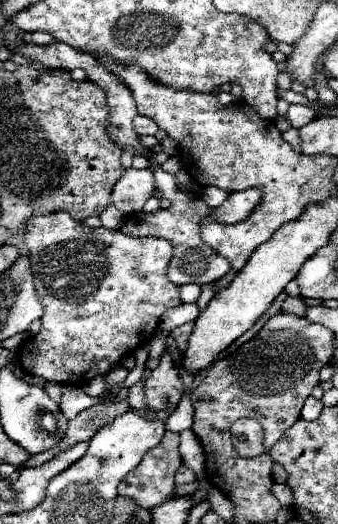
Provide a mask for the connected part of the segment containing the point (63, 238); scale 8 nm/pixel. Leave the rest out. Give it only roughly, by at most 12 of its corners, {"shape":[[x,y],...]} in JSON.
{"shape":[[69,213],[25,243],[29,375],[105,375],[181,303],[171,245]]}

